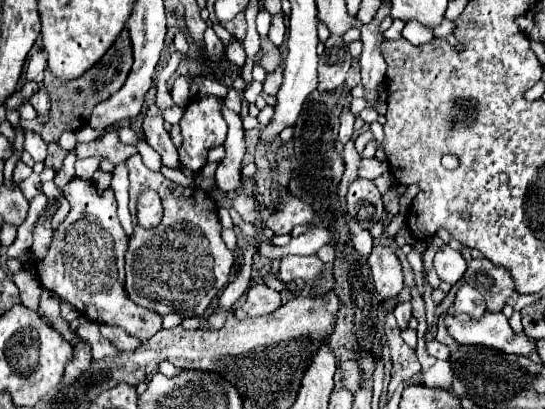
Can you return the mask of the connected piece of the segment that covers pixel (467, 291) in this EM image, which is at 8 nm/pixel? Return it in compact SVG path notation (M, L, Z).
M460 285L460 287L456 289L456 299L454 299L452 309L454 309L456 313L466 313L466 315L470 315L472 319L478 319L478 315L484 315L486 303L484 303L480 291L476 291L476 289L470 287L470 285Z

